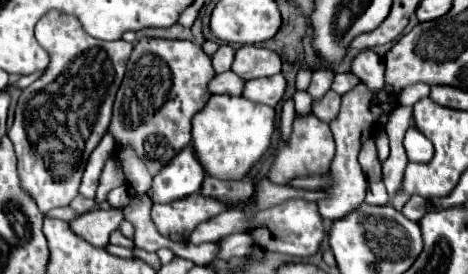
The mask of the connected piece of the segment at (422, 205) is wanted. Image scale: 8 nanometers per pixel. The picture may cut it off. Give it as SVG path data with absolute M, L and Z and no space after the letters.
M414 196L414 198L410 198L410 200L406 202L406 206L402 208L402 212L404 212L410 220L418 222L418 220L422 218L422 214L426 212L426 200L420 198L420 196Z

